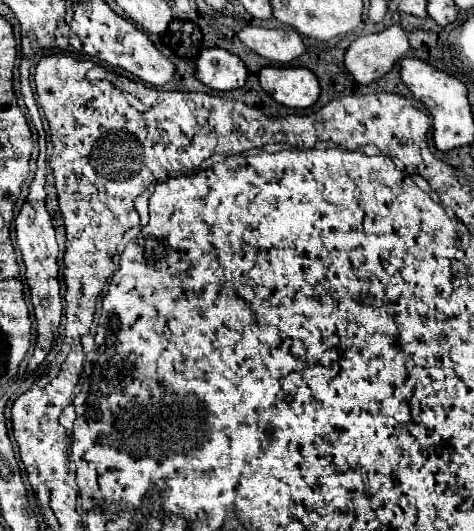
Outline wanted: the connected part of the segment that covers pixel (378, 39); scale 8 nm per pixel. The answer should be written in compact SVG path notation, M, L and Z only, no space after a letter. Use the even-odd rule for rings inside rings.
M392 25L380 33L364 35L352 41L344 55L348 73L362 85L386 75L392 65L410 49L400 25Z

